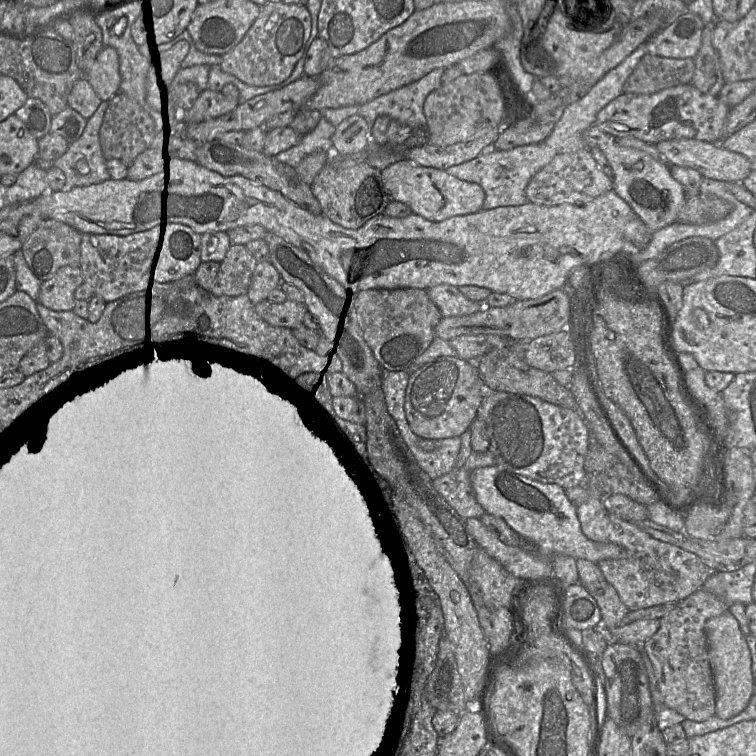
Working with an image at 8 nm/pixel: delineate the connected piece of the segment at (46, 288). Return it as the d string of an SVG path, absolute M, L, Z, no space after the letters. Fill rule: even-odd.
M61 267L54 277L41 283L37 302L54 311L72 311L75 290L83 283L79 267Z

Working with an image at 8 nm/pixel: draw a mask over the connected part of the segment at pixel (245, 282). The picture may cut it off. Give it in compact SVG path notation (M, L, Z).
M231 244L210 292L215 296L239 296L247 294L258 260L245 245Z

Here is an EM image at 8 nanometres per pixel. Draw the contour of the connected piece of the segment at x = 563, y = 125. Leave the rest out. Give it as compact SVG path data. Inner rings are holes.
M642 43L623 62L605 74L583 98L567 106L544 141L505 151L495 149L493 144L493 147L482 152L477 158L450 167L445 171L451 176L476 183L483 188L486 195L483 210L528 203L525 190L532 177L550 163L555 156L574 153L586 148L582 139L583 132L595 124L597 114L601 109L624 93L625 81L645 54L648 54L646 43Z

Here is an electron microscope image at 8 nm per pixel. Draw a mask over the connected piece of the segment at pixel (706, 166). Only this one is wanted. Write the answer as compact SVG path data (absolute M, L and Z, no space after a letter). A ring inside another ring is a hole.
M678 138L655 144L658 153L669 165L697 170L703 177L725 182L742 181L752 171L751 163L744 155L721 147L720 143L709 143L697 139Z

